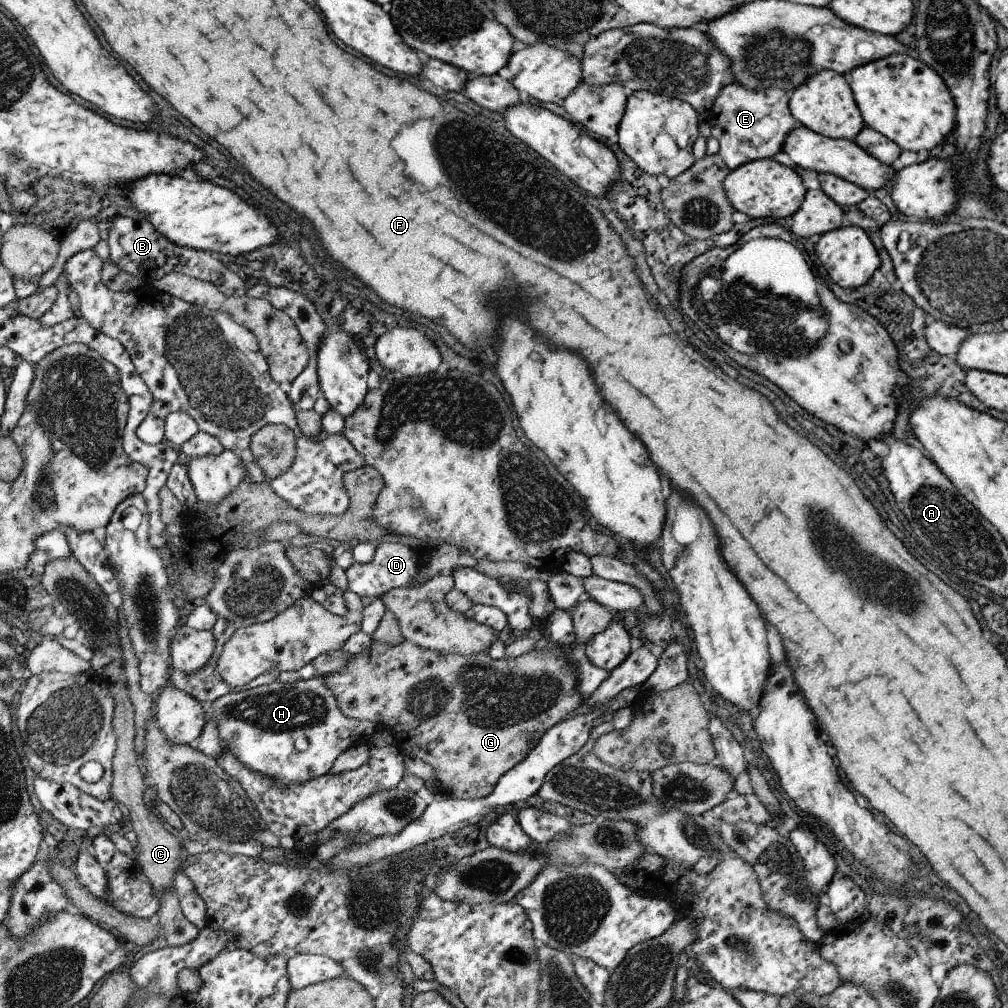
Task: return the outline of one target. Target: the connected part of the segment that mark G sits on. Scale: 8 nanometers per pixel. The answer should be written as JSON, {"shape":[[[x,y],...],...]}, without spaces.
{"shape":[[[403,640],[400,644],[382,644],[382,642],[373,642],[366,650],[356,653],[347,665],[338,672],[324,674],[319,676],[324,680],[324,684],[336,695],[336,702],[339,702],[340,710],[343,711],[348,718],[359,721],[375,722],[384,730],[391,730],[391,738],[393,743],[399,747],[402,754],[408,758],[419,758],[428,763],[434,770],[435,776],[445,787],[446,794],[455,799],[476,799],[486,798],[494,792],[496,783],[510,770],[514,768],[518,762],[522,762],[531,748],[541,739],[541,736],[556,723],[567,719],[570,714],[581,706],[584,702],[580,690],[578,690],[578,678],[576,678],[576,668],[568,664],[568,660],[564,658],[564,648],[541,644],[535,649],[523,653],[516,658],[503,657],[500,659],[492,659],[488,654],[480,652],[480,654],[448,654],[438,653],[434,650],[426,650],[412,644],[408,640]]]}

